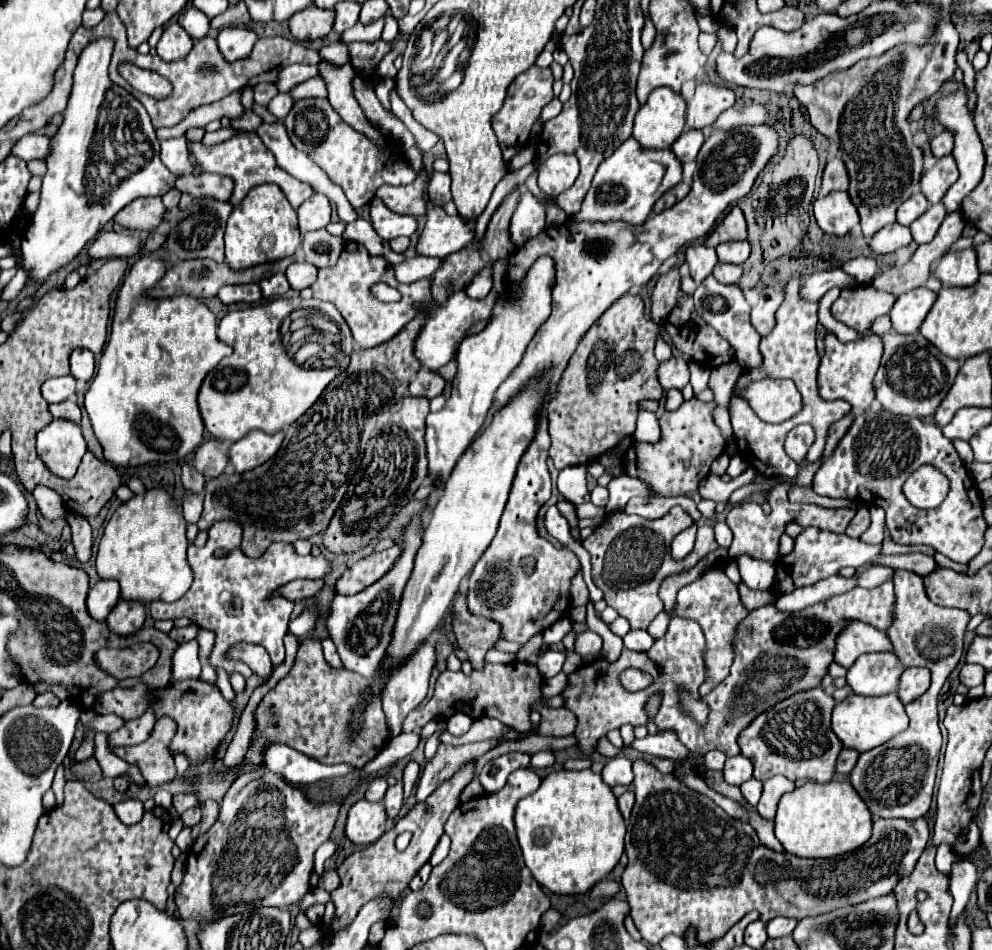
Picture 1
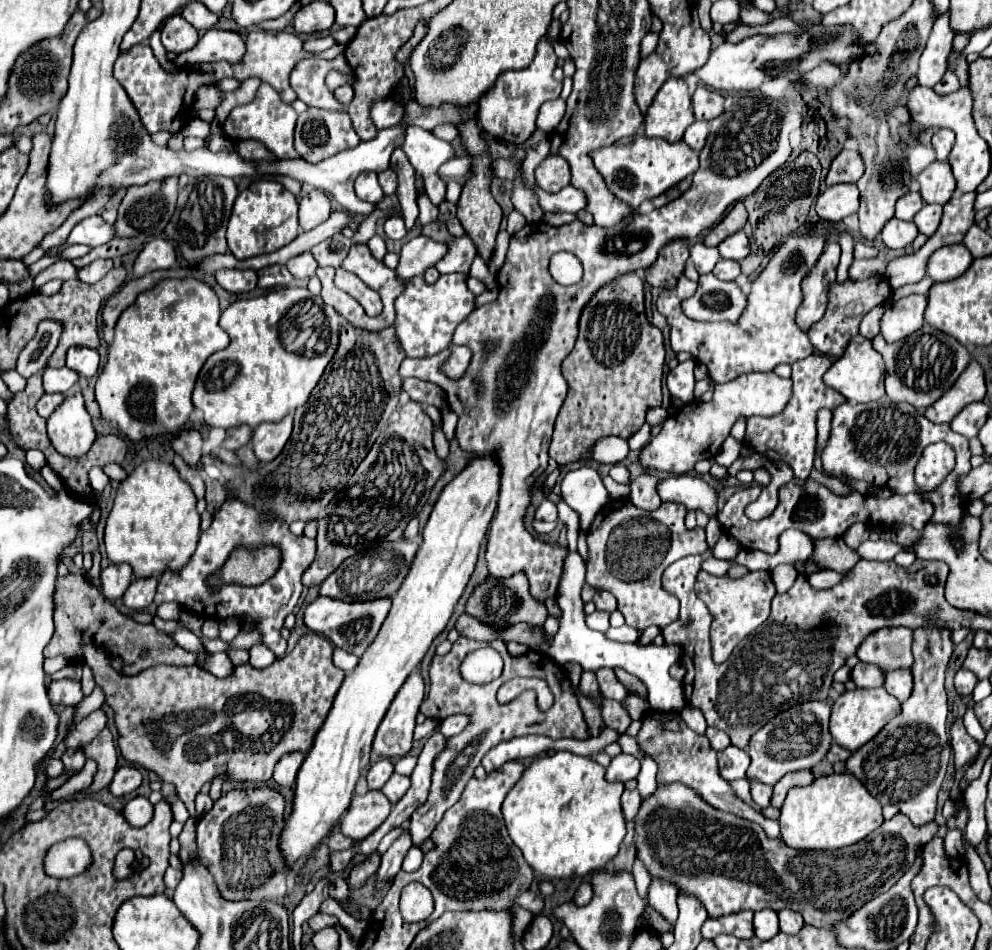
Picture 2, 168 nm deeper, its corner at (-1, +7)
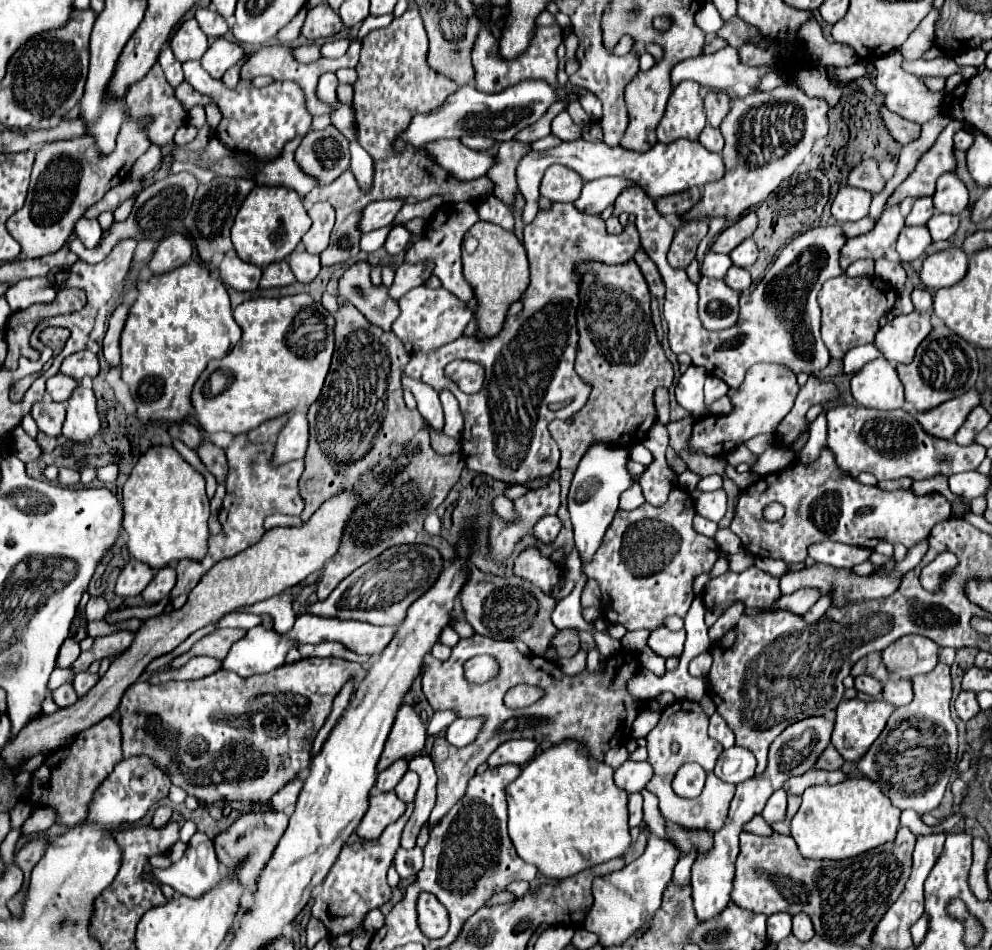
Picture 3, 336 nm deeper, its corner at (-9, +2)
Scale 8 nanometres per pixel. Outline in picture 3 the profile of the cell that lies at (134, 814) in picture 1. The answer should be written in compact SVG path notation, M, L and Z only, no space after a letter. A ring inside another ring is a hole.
M158 807L154 817L152 817L152 827L162 827L170 821L170 815L172 815L172 809L170 807Z

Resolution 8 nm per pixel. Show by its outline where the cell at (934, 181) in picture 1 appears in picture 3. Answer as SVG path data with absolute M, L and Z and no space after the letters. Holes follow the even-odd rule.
M954 173L940 175L938 181L936 181L936 191L934 191L936 211L958 215L966 209L966 205L968 205L966 185Z

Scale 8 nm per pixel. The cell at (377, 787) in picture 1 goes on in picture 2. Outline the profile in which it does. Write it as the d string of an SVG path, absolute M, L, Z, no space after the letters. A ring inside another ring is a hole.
M382 758L380 762L376 762L370 770L368 770L368 788L370 790L380 790L388 778L394 774L394 762L388 758Z

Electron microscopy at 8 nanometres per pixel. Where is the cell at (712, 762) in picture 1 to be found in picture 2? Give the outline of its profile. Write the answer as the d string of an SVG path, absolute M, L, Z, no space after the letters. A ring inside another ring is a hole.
M706 728L706 738L710 740L710 746L716 752L722 752L726 746L730 746L730 738L726 736L726 732L722 732L718 728Z

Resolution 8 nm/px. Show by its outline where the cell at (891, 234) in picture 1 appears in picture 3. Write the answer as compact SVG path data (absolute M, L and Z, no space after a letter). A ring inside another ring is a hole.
M904 227L896 241L896 251L900 255L900 261L914 261L926 251L930 243L932 239L926 227Z

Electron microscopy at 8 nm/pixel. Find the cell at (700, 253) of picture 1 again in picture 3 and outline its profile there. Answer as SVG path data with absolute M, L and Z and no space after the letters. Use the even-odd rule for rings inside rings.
M706 251L704 255L704 263L702 263L702 275L706 277L712 277L712 279L722 279L728 271L728 267L732 265L730 257L728 255L718 255L718 253L712 253L712 251Z

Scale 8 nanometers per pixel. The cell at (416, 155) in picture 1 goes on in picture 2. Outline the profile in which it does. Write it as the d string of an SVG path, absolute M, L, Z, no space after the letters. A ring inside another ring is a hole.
M422 234L408 240L400 252L400 262L396 266L396 278L410 280L418 274L424 274L430 266L434 266L446 254L446 250L448 250L446 244L434 242Z

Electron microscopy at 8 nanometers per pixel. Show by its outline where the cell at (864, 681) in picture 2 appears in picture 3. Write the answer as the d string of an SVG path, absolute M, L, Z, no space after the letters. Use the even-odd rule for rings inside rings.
M860 675L858 679L854 679L856 683L856 689L866 693L866 695L872 695L872 697L878 697L882 693L882 683L878 683L874 677L870 675Z

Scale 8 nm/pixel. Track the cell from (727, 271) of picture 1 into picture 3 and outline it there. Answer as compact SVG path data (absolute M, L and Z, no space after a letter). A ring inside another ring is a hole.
M732 265L732 267L728 269L724 281L726 281L726 285L732 287L734 291L744 291L744 289L750 287L750 273L748 273L748 269L742 269L742 267Z

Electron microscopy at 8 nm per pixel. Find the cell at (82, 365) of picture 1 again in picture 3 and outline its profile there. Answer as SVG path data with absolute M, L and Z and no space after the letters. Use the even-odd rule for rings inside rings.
M78 351L62 361L60 371L80 381L86 375L96 377L100 373L100 361L98 361L98 355L92 351Z

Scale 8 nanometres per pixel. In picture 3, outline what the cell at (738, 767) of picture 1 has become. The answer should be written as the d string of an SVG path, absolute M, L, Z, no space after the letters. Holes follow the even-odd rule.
M738 745L724 749L722 755L718 757L718 763L716 763L716 769L714 769L714 773L722 781L734 783L734 785L754 777L754 771L756 771L754 755L748 749L738 747Z

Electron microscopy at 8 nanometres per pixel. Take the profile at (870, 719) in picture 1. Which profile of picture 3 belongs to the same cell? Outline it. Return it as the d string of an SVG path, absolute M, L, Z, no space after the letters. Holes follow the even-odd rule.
M856 697L856 699L844 699L844 701L840 701L840 705L836 709L836 723L834 723L834 731L832 731L832 745L838 749L838 753L846 761L858 761L860 757L866 755L866 751L870 749L870 745L878 739L878 735L886 727L888 717L894 711L896 711L896 707L890 705L884 699L862 701L862 699Z

